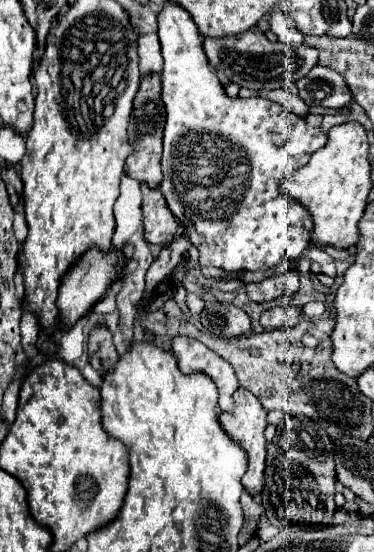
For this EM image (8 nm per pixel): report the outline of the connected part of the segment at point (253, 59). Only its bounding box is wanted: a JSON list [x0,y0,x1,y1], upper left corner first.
[204,28,318,90]

